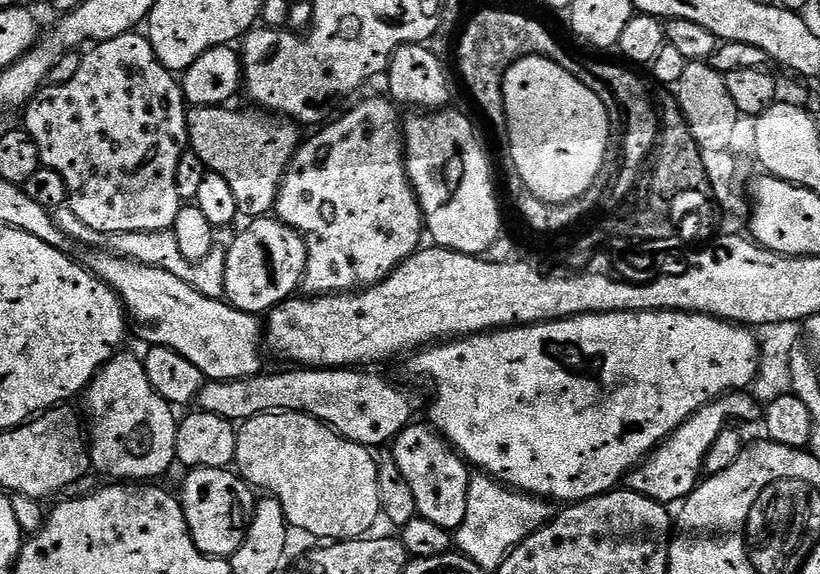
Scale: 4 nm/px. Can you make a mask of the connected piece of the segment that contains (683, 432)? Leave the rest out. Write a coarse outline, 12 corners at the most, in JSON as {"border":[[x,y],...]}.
{"border":[[708,410],[663,440],[627,487],[665,506],[687,500],[730,424]]}

